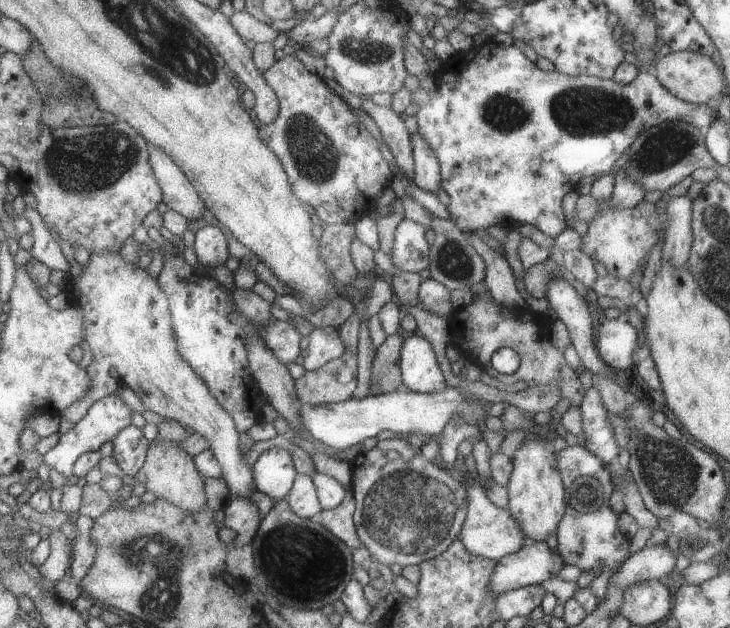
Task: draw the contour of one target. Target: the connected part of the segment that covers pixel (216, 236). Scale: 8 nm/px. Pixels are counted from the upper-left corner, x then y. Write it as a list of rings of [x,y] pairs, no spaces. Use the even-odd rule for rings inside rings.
[[[205,226],[196,232],[194,251],[198,261],[209,266],[222,266],[229,260],[229,242],[221,228]]]

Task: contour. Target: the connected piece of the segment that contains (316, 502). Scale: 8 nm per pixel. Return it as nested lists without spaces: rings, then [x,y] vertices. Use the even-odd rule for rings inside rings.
[[[299,473],[287,500],[295,513],[303,518],[317,518],[324,510],[313,477],[307,474]]]

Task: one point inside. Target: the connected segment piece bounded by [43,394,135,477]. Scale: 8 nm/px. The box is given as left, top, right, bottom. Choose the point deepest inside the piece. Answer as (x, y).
(106, 418)

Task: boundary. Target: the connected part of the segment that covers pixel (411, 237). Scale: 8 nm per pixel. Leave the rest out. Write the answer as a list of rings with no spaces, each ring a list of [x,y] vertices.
[[[403,219],[396,228],[391,260],[401,271],[420,273],[430,269],[432,245],[427,240],[428,228],[417,222]]]

